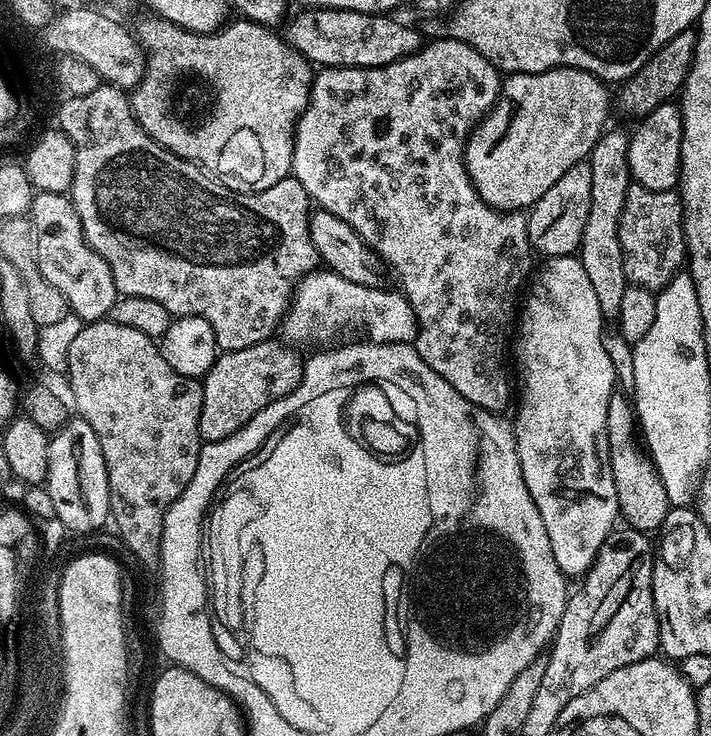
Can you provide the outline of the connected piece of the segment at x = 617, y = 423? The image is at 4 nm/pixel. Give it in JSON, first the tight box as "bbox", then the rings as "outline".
{"bbox":[606,394,670,534],"outline":[[[613,394],[608,399],[606,438],[610,450],[610,470],[614,474],[614,490],[623,523],[638,532],[652,534],[654,531],[655,533],[663,525],[670,503],[666,486],[656,472],[655,465],[646,455],[645,449],[644,452],[640,449],[641,441],[638,439],[638,421],[634,415],[634,404],[627,395]]]}

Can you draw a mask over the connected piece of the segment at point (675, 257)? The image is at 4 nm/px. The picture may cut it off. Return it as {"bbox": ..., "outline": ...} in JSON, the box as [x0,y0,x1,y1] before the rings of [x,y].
{"bbox":[620,183,686,290],"outline":[[[633,183],[626,194],[620,219],[620,244],[624,248],[624,271],[628,274],[629,285],[653,290],[665,288],[686,264],[684,206],[680,203],[679,191],[655,192],[646,190],[641,184]]]}

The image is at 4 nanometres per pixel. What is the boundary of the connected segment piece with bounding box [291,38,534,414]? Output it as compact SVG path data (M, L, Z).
M432 38L416 52L403 56L401 60L390 62L377 68L320 68L312 77L312 88L308 94L308 104L305 105L300 119L296 122L292 138L292 171L291 175L306 190L309 201L317 209L324 209L346 222L358 234L360 241L380 257L381 261L396 275L399 291L410 302L416 319L416 352L462 398L466 398L474 406L485 408L488 412L503 413L508 404L508 368L504 365L504 343L509 343L508 327L513 327L518 316L518 297L533 271L532 259L534 253L528 237L528 217L523 211L500 212L491 208L476 193L472 179L464 165L464 146L473 128L484 119L496 99L500 97L501 73L478 50L474 50L461 40L447 38Z

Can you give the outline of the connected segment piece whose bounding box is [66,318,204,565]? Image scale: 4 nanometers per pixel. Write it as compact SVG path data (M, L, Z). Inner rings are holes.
M105 318L103 320L93 320L83 325L83 328L79 331L77 338L75 338L74 342L70 345L66 378L68 378L68 388L70 391L72 391L73 401L71 400L71 403L74 405L74 408L74 403L76 403L76 408L78 411L80 411L77 412L79 419L90 422L90 430L94 430L94 434L98 434L98 446L102 446L102 458L106 458L106 474L108 475L108 481L110 482L110 506L112 507L110 513L111 523L113 525L116 523L116 528L118 531L120 531L121 542L124 543L125 546L128 547L129 550L132 551L133 554L136 555L142 563L155 565L160 558L162 526L164 525L164 515L166 514L166 510L177 500L177 498L179 498L179 496L182 494L182 490L186 490L186 486L190 482L190 478L194 478L194 470L198 466L198 454L200 453L200 449L202 447L202 441L200 439L200 415L202 414L202 390L204 389L204 385L195 376L183 376L182 374L178 374L174 370L170 370L170 366L166 366L166 362L162 358L159 343L154 342L153 337L142 334L142 330L134 330L131 326L118 326L114 323L114 321L111 320L111 318Z

